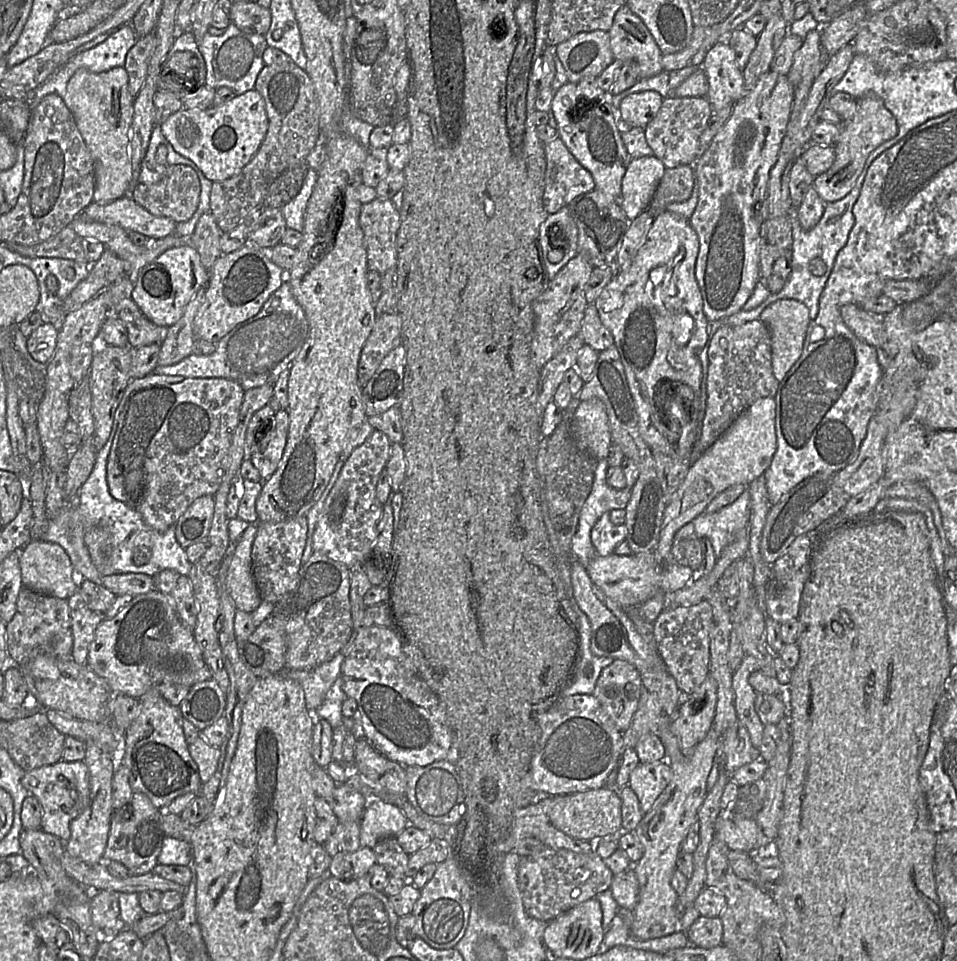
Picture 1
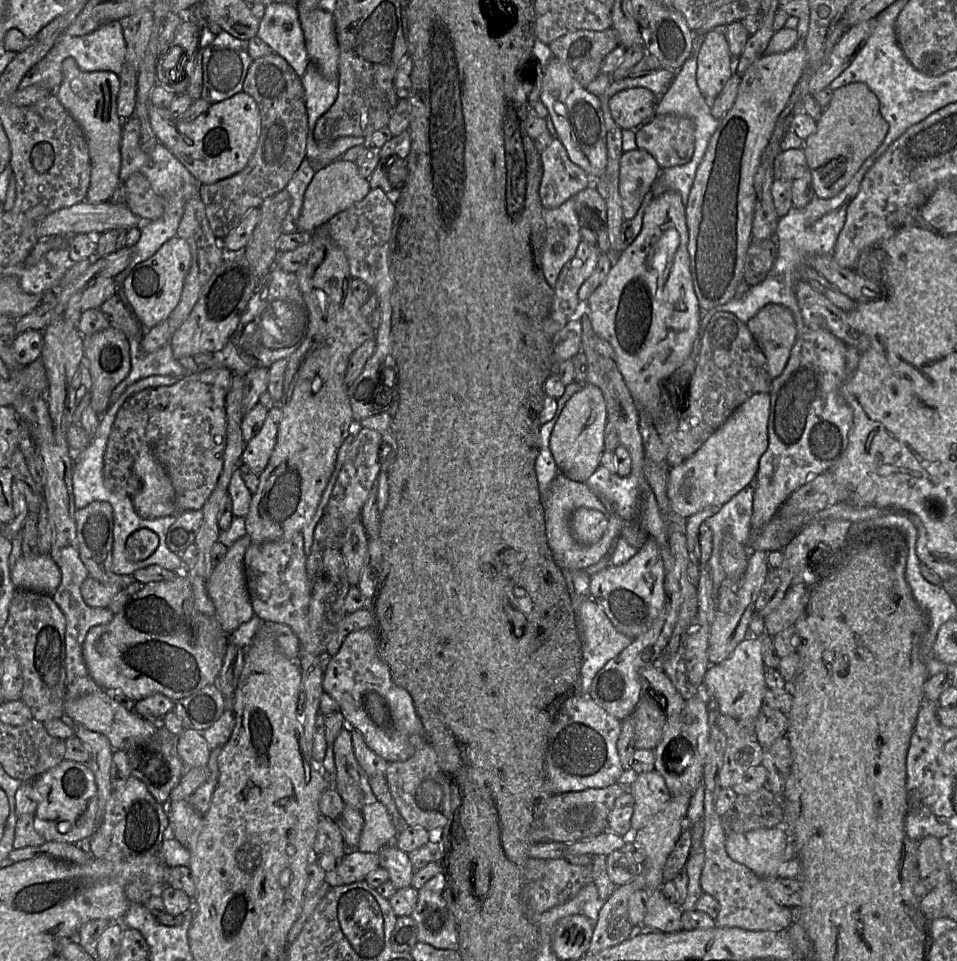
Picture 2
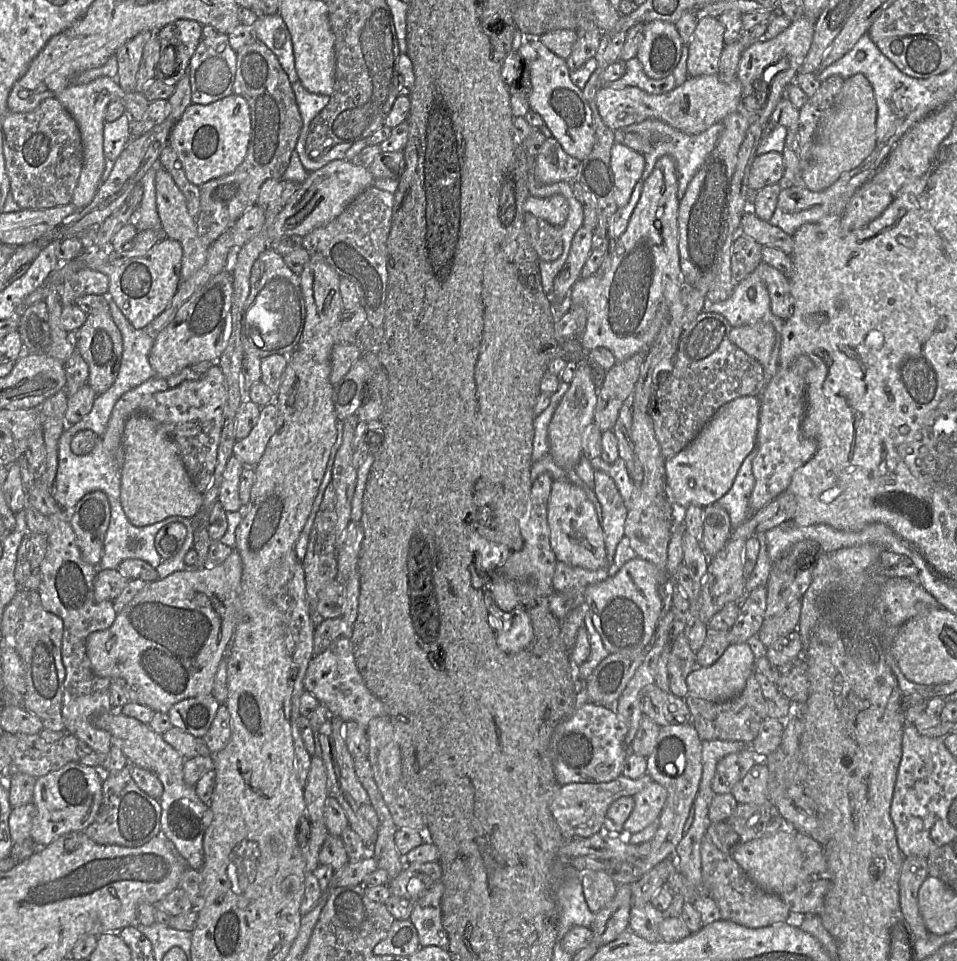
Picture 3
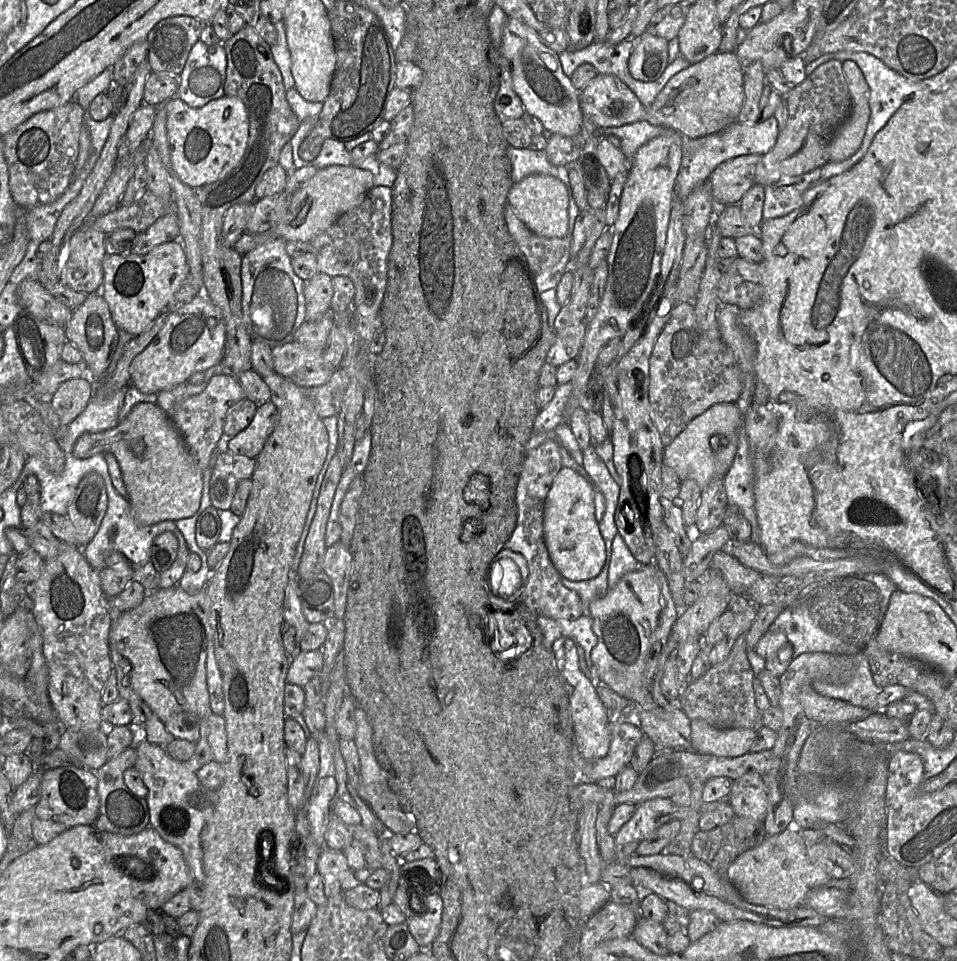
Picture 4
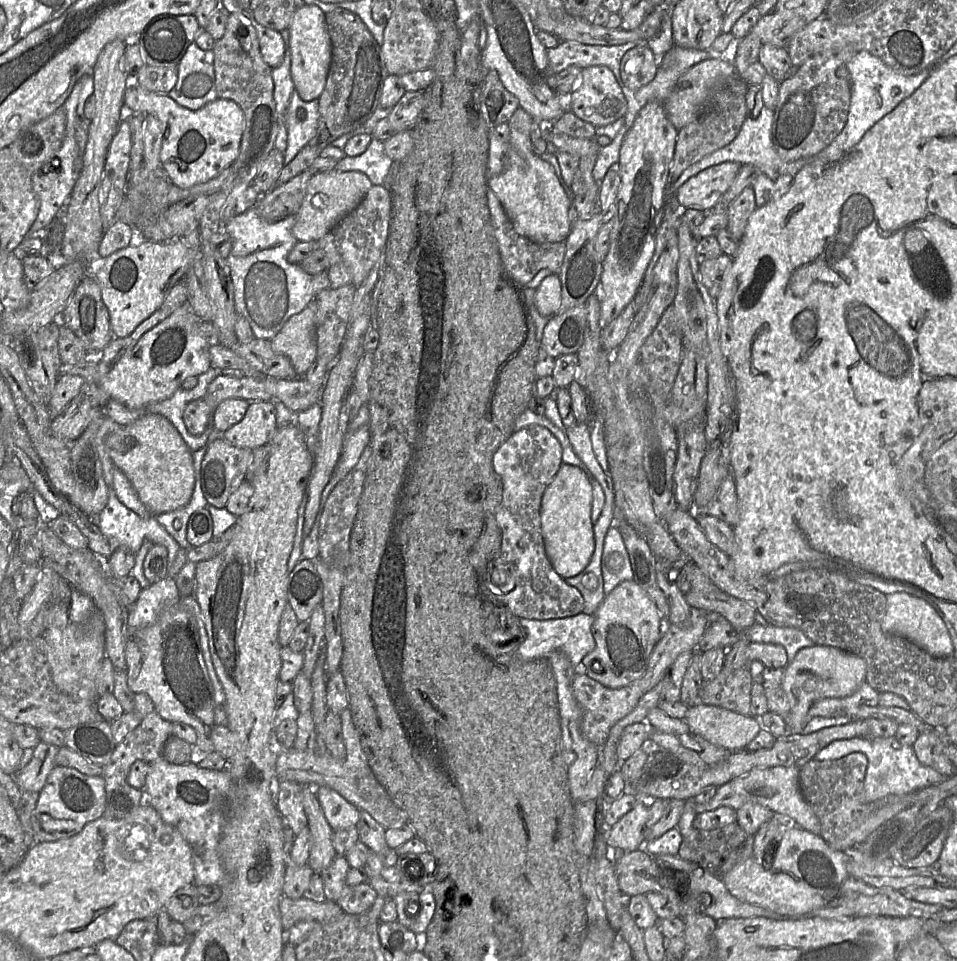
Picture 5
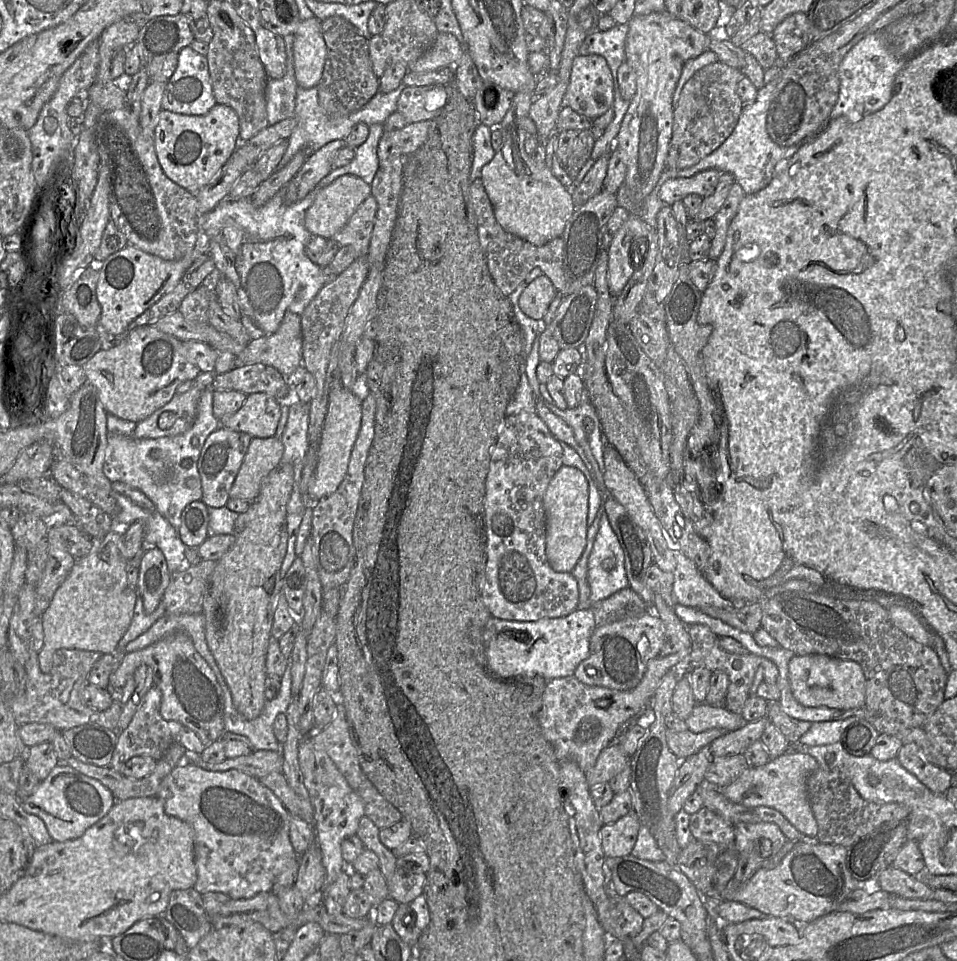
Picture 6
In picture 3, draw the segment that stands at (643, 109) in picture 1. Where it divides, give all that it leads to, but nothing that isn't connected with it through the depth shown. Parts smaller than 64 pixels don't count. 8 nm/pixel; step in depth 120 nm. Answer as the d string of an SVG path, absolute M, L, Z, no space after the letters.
M718 74L689 77L683 84L663 94L649 94L638 87L616 89L602 86L595 100L598 112L612 130L621 130L647 119L661 120L686 133L699 134L738 109L742 85L738 77L723 80Z

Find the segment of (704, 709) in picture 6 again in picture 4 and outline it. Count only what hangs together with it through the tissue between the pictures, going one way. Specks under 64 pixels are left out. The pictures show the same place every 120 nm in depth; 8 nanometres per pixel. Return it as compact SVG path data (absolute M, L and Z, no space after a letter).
M704 720L690 722L693 750L717 757L739 757L750 752L757 732L748 728L718 729Z

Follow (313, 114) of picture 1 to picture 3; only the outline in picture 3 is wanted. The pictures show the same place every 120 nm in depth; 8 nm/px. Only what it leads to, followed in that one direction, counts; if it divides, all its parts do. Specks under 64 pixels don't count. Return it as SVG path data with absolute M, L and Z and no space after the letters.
M259 40L244 46L236 53L233 94L242 96L249 104L251 138L245 159L231 174L199 186L197 232L207 246L227 229L232 228L239 217L256 204L259 190L266 180L282 178L302 128L292 84L276 55Z

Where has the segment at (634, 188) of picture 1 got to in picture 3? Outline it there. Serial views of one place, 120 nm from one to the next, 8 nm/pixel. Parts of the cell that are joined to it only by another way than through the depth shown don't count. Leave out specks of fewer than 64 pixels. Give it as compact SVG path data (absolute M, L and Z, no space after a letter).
M615 142L611 148L611 167L616 204L618 208L622 208L629 202L635 185L642 179L645 158L643 154Z

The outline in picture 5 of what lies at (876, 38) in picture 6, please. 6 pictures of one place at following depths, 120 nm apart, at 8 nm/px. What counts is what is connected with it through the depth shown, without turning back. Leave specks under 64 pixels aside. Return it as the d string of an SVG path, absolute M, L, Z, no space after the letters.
M867 50L858 51L846 66L850 73L850 107L847 122L832 143L814 156L817 159L835 160L853 148L876 122L914 93L930 75L930 69L913 75L898 73Z

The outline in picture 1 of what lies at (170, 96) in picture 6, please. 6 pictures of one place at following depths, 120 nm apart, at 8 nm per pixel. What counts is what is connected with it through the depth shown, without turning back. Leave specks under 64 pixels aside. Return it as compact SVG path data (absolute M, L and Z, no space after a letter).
M231 22L222 35L213 36L206 32L200 44L200 51L206 67L205 86L213 89L225 86L231 88L236 96L255 89L257 77L265 66L263 52L267 47L268 44L264 35L244 32Z

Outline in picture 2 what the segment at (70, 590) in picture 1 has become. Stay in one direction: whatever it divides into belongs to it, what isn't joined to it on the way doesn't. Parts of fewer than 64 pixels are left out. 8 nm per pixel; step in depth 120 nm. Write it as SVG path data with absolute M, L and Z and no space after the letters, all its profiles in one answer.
M49 553L21 555L12 567L11 579L17 589L52 595L61 582L61 571Z

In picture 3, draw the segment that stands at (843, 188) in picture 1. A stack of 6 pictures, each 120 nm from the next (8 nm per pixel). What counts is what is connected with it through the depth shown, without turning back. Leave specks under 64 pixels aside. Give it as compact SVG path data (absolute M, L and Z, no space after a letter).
M855 74L844 81L834 104L820 119L810 160L806 164L802 178L804 186L813 192L820 192L833 185L844 173L858 166L875 150L876 141L877 103L872 85L863 74Z

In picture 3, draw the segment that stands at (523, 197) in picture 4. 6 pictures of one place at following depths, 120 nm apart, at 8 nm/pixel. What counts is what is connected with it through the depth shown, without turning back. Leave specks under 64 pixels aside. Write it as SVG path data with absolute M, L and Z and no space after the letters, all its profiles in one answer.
M560 194L547 198L529 195L524 202L524 212L560 227L567 219L569 206L566 198Z

